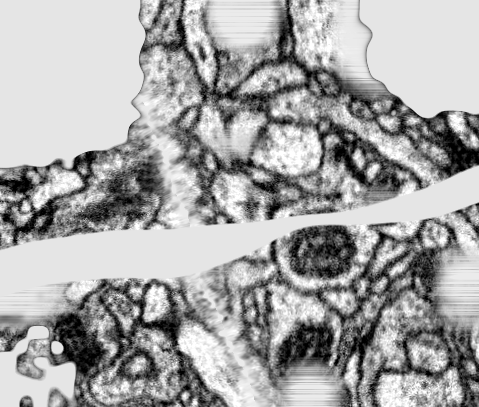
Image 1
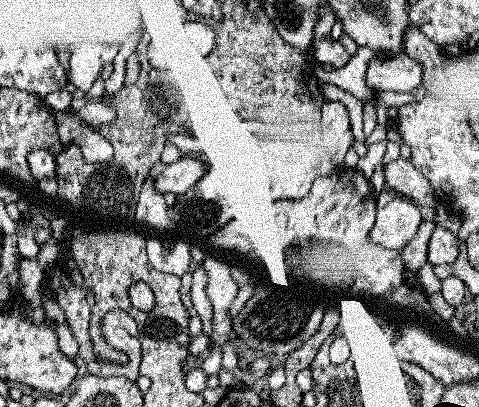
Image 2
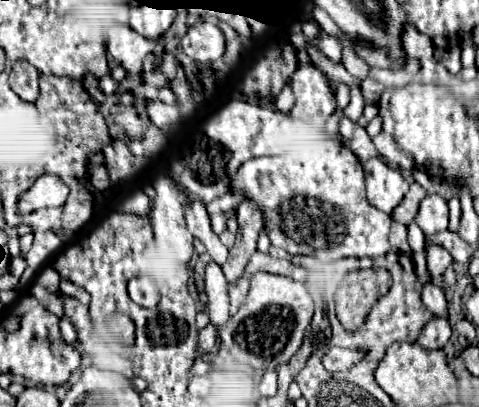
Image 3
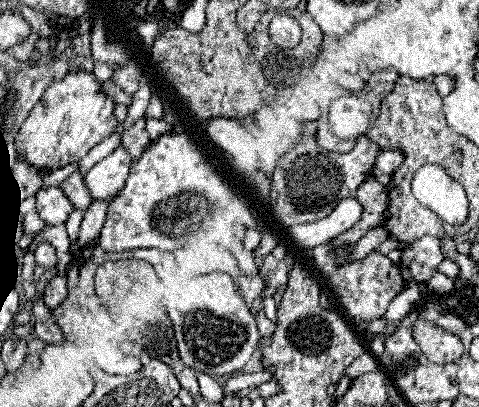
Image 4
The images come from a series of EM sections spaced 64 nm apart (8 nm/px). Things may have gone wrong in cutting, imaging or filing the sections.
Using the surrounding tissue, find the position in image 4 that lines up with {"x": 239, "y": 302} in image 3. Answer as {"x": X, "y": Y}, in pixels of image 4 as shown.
{"x": 238, "y": 307}

